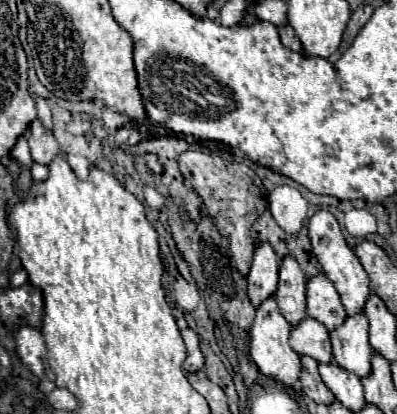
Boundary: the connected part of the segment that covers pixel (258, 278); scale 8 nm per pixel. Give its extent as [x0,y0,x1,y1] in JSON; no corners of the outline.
[248,243,278,307]

